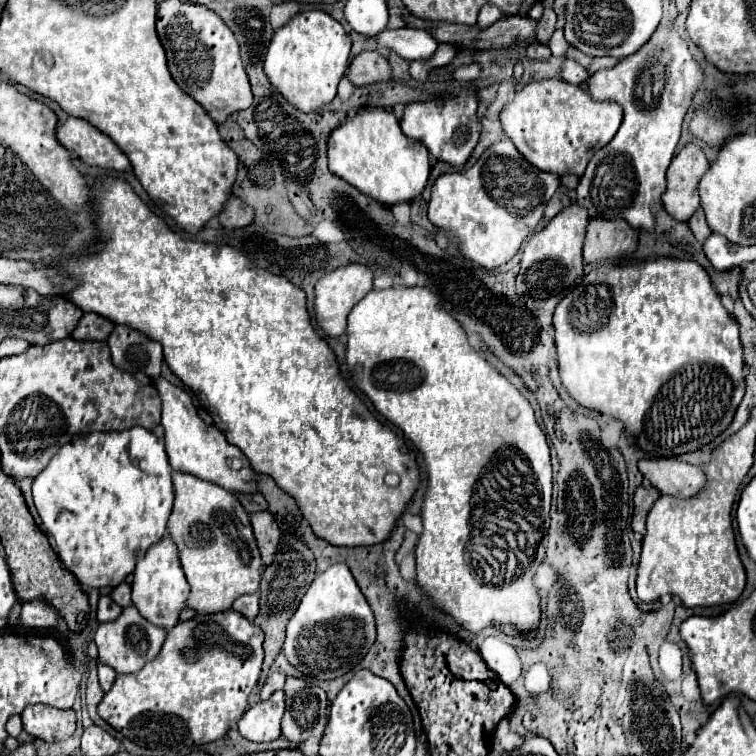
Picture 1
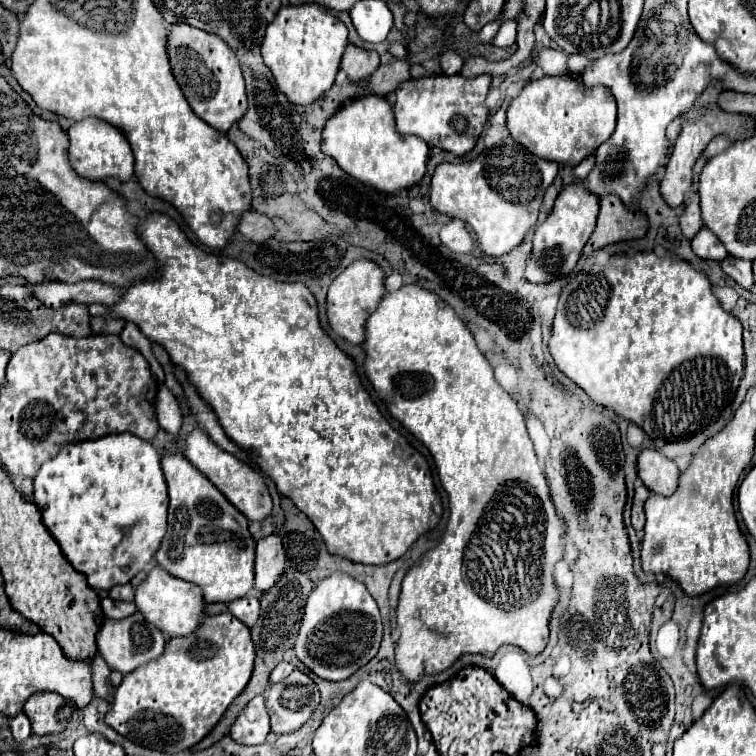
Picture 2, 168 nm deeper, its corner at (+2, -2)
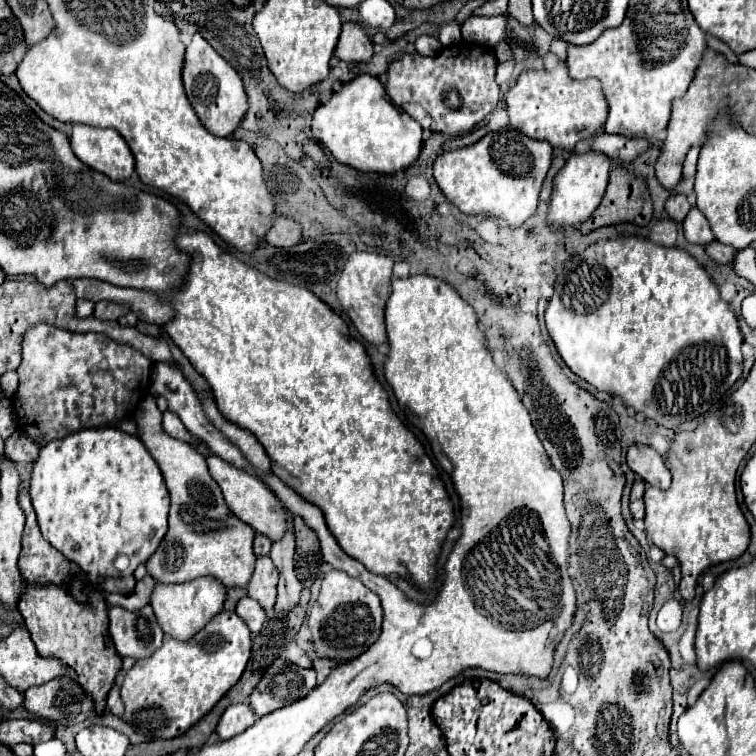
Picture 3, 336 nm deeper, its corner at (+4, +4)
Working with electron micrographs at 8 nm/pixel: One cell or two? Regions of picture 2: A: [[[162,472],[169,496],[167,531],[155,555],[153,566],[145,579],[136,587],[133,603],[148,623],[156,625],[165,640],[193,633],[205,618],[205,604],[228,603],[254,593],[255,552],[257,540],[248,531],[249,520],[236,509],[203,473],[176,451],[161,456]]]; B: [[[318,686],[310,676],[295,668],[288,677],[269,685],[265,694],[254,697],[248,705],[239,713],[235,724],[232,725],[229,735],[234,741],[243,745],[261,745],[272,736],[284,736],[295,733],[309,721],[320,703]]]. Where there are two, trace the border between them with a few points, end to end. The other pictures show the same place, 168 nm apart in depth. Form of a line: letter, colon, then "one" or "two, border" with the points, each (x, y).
A: two, border (154, 563), (159, 564), (169, 573), (195, 584), (202, 593), (205, 603)
B: two, border (263, 695), (266, 701), (270, 733), (272, 735)

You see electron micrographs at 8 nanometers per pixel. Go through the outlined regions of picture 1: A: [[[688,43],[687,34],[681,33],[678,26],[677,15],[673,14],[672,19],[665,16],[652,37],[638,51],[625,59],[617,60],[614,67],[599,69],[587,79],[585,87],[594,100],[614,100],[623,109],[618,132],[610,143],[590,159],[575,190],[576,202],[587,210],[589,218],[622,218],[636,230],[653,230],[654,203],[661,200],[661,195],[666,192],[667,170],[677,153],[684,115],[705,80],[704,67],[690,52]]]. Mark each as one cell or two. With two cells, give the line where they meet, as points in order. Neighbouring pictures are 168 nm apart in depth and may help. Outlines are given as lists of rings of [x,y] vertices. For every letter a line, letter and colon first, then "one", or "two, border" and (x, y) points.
A: one

